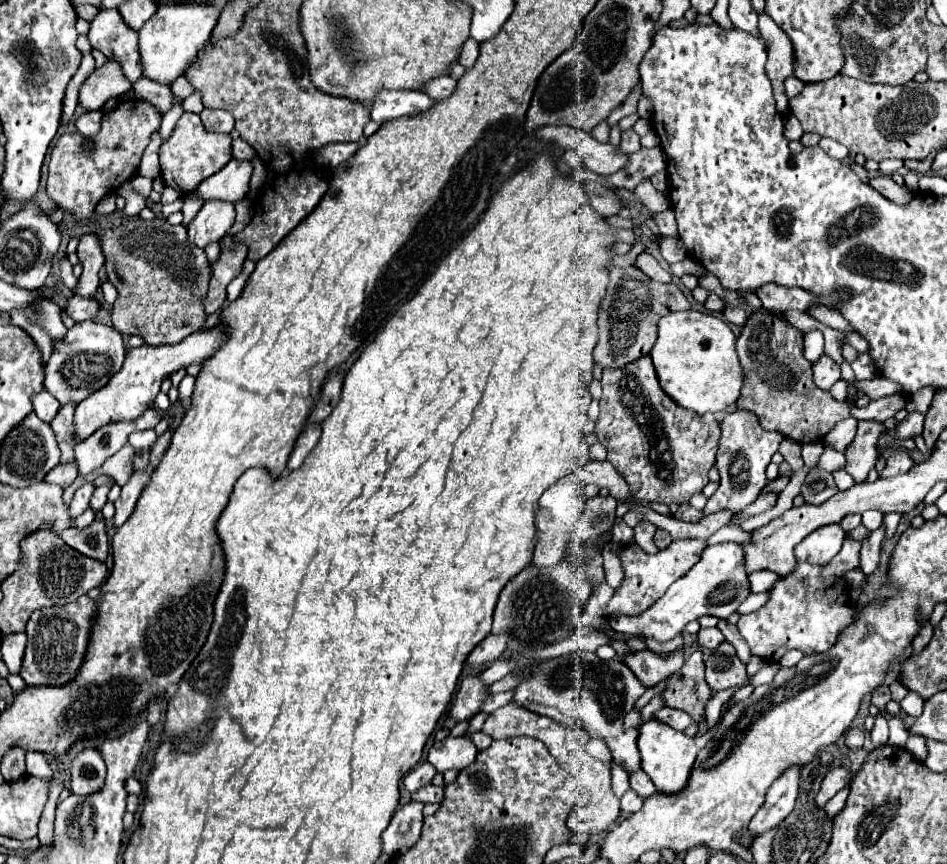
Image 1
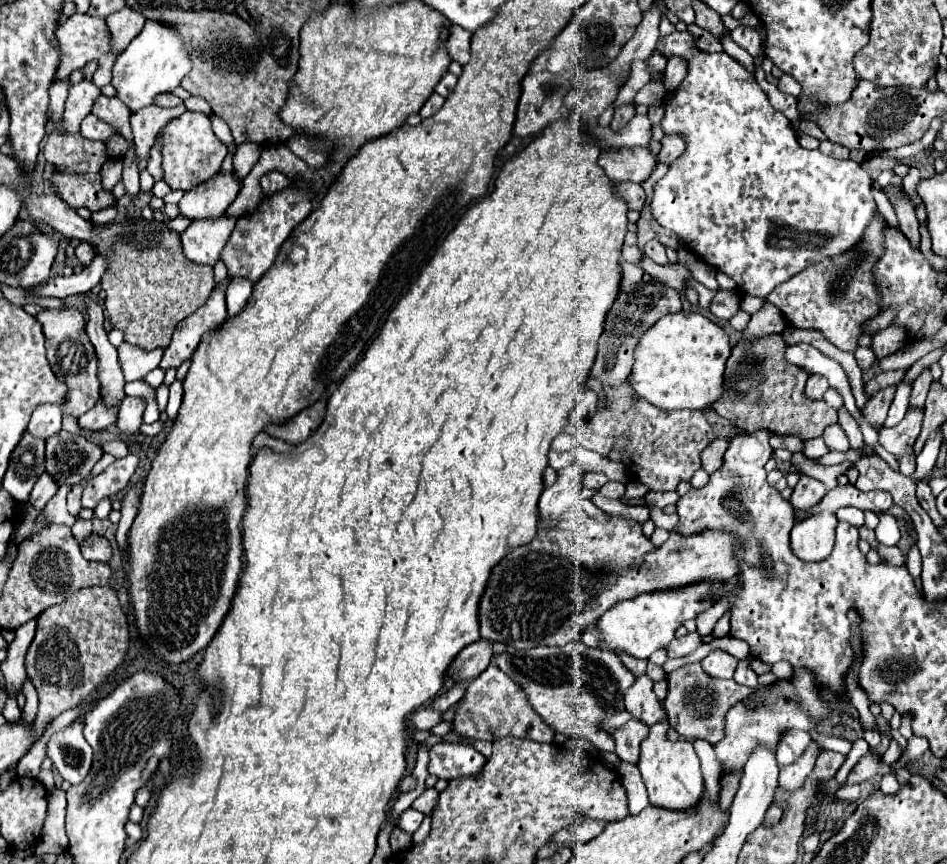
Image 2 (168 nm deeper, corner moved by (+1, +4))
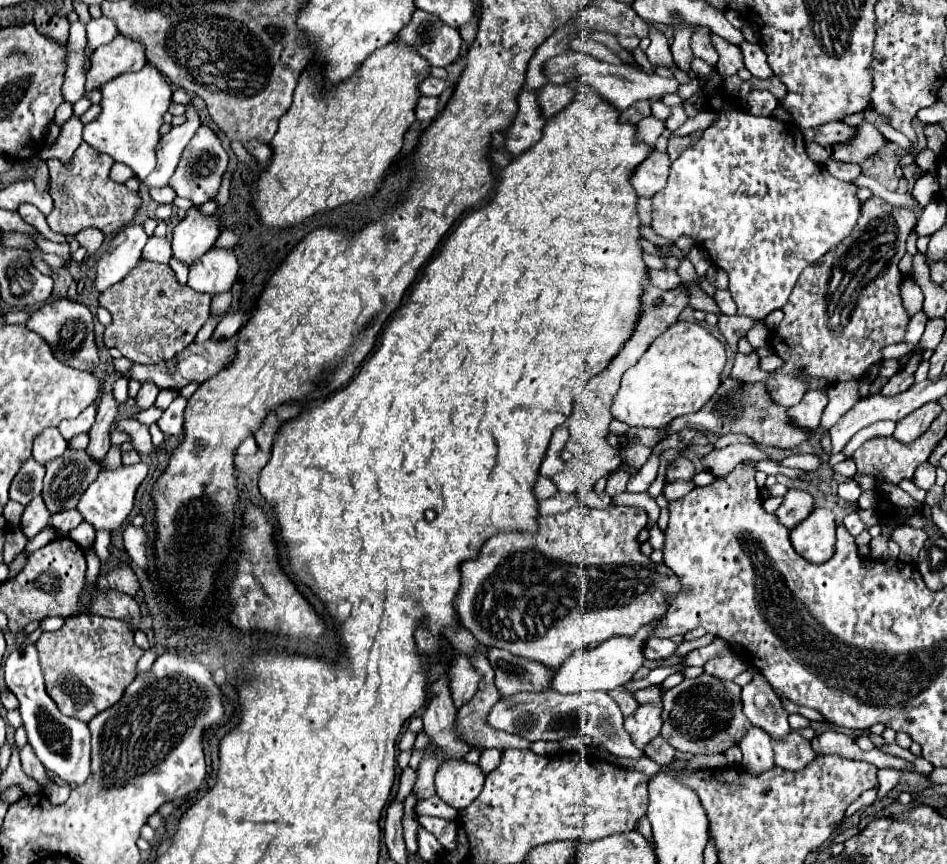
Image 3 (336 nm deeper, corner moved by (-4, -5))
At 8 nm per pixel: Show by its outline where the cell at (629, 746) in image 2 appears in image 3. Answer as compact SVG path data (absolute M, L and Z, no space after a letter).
M555 690L545 692L521 692L515 696L501 698L489 712L489 724L497 730L519 734L531 742L535 740L563 740L575 734L585 734L605 750L619 758L641 760L647 758L645 750L637 748L633 738L623 728L623 714L619 704L607 692L581 692L581 694L557 694Z

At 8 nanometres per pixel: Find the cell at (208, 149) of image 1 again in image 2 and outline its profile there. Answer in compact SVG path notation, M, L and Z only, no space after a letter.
M186 111L180 117L172 119L162 133L162 169L164 169L164 181L170 185L170 189L182 189L190 191L196 185L212 179L226 157L226 147L220 143L220 139L214 135L210 127L210 119L202 113Z

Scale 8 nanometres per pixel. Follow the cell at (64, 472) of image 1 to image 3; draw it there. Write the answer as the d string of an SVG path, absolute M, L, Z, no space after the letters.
M41 494L35 496L25 512L23 512L23 518L21 518L21 528L23 528L23 534L27 538L33 538L35 534L39 534L45 526L49 526L49 520L51 520L51 512L47 510Z

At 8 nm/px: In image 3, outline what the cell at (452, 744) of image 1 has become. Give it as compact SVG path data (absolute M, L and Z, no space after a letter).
M447 760L437 768L435 774L437 796L449 806L461 810L481 794L485 778L487 776L477 764L469 764L465 760Z

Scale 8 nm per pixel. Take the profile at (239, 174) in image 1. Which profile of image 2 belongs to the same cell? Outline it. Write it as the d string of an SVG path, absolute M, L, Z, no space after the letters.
M218 173L212 177L212 181L184 193L184 197L178 203L180 215L190 221L222 217L228 205L236 199L238 191L240 181L236 181L234 173Z

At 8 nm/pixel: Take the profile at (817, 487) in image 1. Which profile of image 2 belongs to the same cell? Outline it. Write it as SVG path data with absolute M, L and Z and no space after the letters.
M802 475L798 485L794 487L792 491L792 497L790 497L790 503L792 507L798 511L808 511L812 509L814 505L818 505L822 501L822 497L826 495L826 487L824 483L820 483L818 479L814 477L808 477L808 475Z

